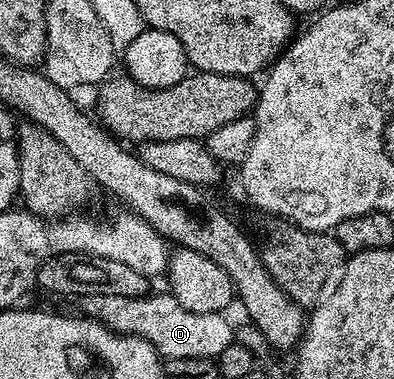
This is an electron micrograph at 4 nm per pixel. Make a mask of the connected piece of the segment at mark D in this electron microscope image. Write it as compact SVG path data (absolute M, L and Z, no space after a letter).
M167 291L146 296L123 296L113 292L92 292L79 297L79 311L104 324L112 332L140 336L148 340L160 353L164 360L174 358L206 358L216 357L226 350L226 346L234 343L234 330L227 320L227 315L194 314L194 310L186 310L182 302L178 302Z

